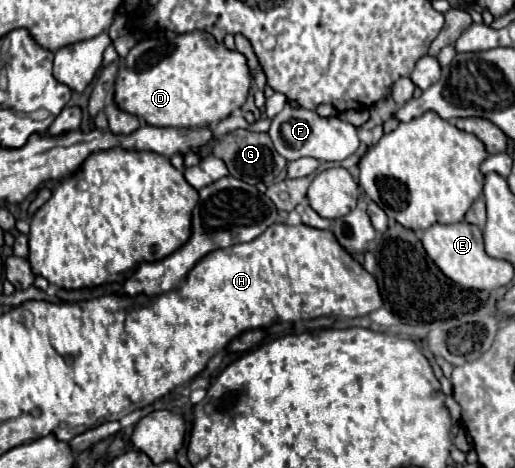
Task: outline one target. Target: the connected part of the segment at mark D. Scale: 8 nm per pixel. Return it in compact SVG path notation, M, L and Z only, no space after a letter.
M185 32L173 40L149 38L135 44L119 64L115 102L151 126L201 128L215 126L241 108L249 88L251 70L241 52L227 50L209 32Z

